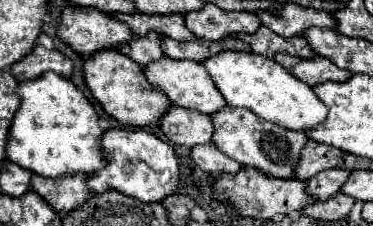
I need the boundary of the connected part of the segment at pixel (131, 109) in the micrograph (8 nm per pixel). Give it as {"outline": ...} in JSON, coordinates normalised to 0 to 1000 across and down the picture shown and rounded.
{"outline":[[[287,217],[287,226],[249,235],[244,252],[233,252],[223,332],[249,429],[276,465],[276,482],[298,518],[308,518],[330,553],[351,553],[351,562],[416,553],[458,473],[458,447],[442,429],[442,412],[432,412],[432,394],[410,385],[389,350],[383,305],[362,270],[351,270],[346,252],[335,252],[330,235],[308,217]]]}

